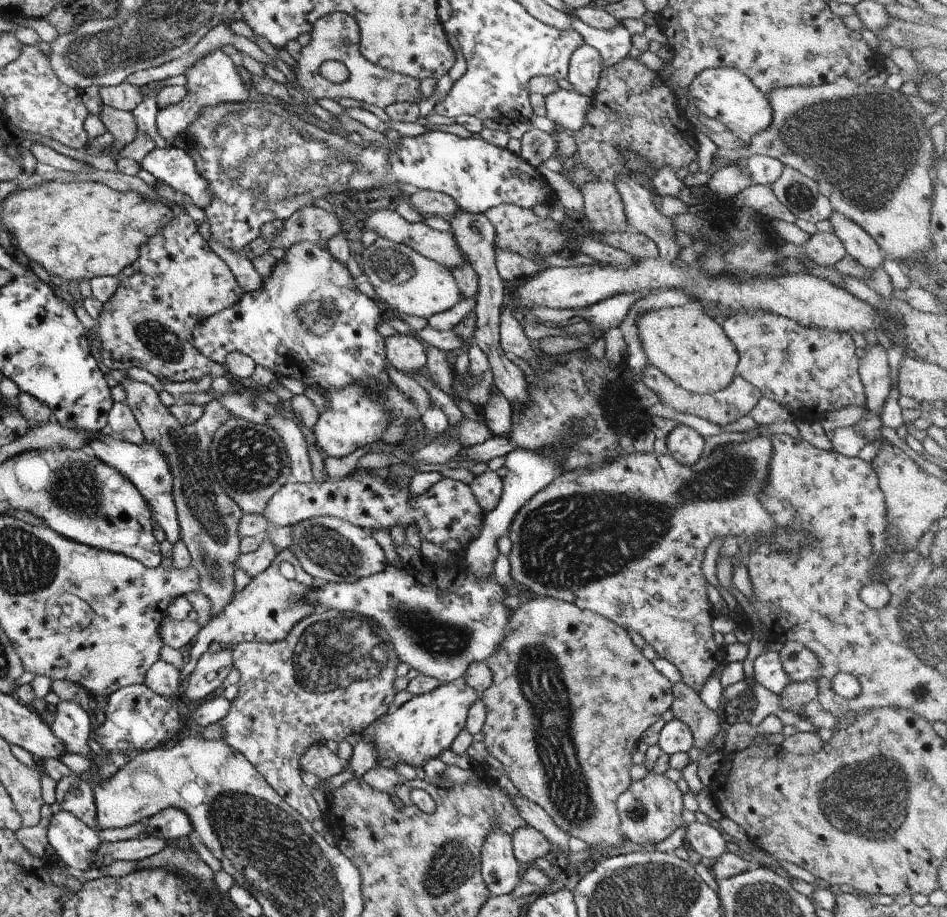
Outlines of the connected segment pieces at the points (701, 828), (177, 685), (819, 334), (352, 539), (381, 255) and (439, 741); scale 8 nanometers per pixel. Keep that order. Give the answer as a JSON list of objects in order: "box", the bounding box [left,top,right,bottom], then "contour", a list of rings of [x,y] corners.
[{"box":[685,821,727,860],"contour":[[[696,821],[689,823],[685,828],[685,840],[700,857],[709,860],[717,859],[727,851],[726,842],[714,823],[699,824]]]},{"box":[144,660,183,700],"contour":[[[159,660],[147,669],[144,684],[155,694],[171,700],[174,696],[180,696],[183,686],[178,671],[174,666]]]},{"box":[721,312,865,421],"contour":[[[767,312],[764,314],[759,313],[758,315],[735,313],[733,316],[728,316],[721,322],[721,329],[737,352],[738,364],[736,366],[736,375],[743,378],[746,382],[749,382],[752,386],[755,386],[755,388],[761,392],[761,397],[779,403],[779,405],[787,409],[794,418],[801,419],[802,421],[820,421],[827,412],[833,412],[833,410],[839,410],[839,408],[845,408],[845,406],[863,407],[863,404],[865,404],[865,392],[863,391],[863,384],[861,384],[858,374],[858,358],[854,354],[856,348],[849,333],[833,332],[833,330],[826,330],[825,328],[803,327],[785,316]]]},{"box":[287,517,387,583],"contour":[[[311,517],[291,526],[292,543],[287,549],[293,551],[301,568],[316,581],[323,583],[354,583],[363,577],[380,573],[387,561],[379,544],[371,537],[367,529],[353,526],[350,522],[335,517]]]},{"box":[358,237,461,319],"contour":[[[378,237],[361,251],[358,260],[366,280],[390,314],[427,319],[435,313],[449,310],[461,299],[458,284],[448,268],[421,256],[403,243]]]},{"box":[361,685,479,768],"contour":[[[442,685],[422,695],[415,695],[396,709],[390,709],[366,726],[361,737],[372,745],[375,767],[394,768],[395,764],[408,764],[422,768],[425,761],[435,758],[445,749],[449,749],[453,739],[462,732],[469,707],[479,701],[470,686]]]}]

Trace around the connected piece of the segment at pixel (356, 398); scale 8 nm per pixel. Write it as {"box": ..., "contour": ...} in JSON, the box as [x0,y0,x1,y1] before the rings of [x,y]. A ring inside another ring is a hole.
{"box":[311,381,419,458],"contour":[[[360,381],[340,391],[323,391],[321,394],[328,400],[328,407],[318,414],[311,431],[315,437],[315,446],[325,456],[341,458],[357,448],[379,440],[379,435],[385,430],[387,424],[398,424],[419,419],[414,403],[395,386],[386,387],[374,381]],[[373,389],[382,394],[382,398],[373,401],[366,396],[366,390]]]}

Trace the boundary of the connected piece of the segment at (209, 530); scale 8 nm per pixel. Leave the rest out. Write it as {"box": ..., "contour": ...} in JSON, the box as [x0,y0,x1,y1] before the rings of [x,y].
{"box":[122,380,242,618],"contour":[[[125,380],[122,385],[125,391],[124,403],[129,407],[133,413],[143,438],[147,443],[154,443],[160,450],[160,453],[168,462],[168,467],[172,476],[173,486],[173,502],[176,510],[176,517],[178,520],[180,538],[185,545],[190,556],[190,566],[197,571],[198,576],[198,590],[201,591],[207,600],[209,600],[210,618],[216,617],[224,608],[232,601],[234,592],[233,575],[235,572],[234,563],[241,554],[239,543],[240,537],[238,534],[238,522],[241,520],[242,510],[222,492],[221,486],[213,476],[213,471],[210,467],[210,440],[213,433],[217,430],[219,425],[222,425],[231,414],[229,411],[218,403],[217,401],[210,401],[204,405],[203,414],[186,429],[180,422],[175,420],[175,417],[170,414],[167,407],[161,405],[159,397],[155,390],[147,384],[140,383],[134,380]]]}

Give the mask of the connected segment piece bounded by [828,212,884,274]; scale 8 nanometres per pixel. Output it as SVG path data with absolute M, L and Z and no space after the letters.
M833 212L828 220L846 255L851 256L859 266L867 268L873 274L877 266L883 264L884 260L879 254L880 248L857 224L837 212Z

